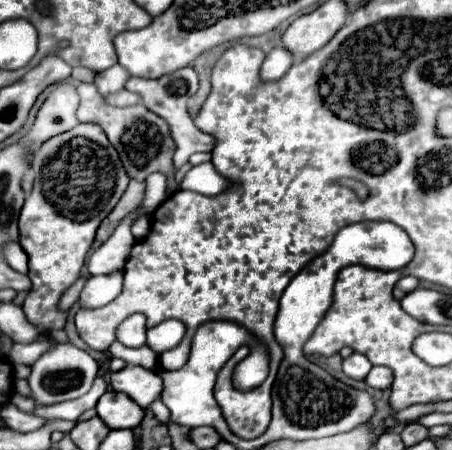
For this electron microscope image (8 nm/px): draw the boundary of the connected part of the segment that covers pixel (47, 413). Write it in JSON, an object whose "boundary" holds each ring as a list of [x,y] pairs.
{"boundary":[[[97,378],[91,392],[87,392],[83,398],[71,400],[71,402],[63,402],[63,404],[55,404],[55,406],[37,406],[35,408],[35,416],[43,418],[45,422],[53,422],[53,420],[77,420],[85,410],[93,408],[99,400],[99,396],[105,392],[105,382],[103,378]]]}

